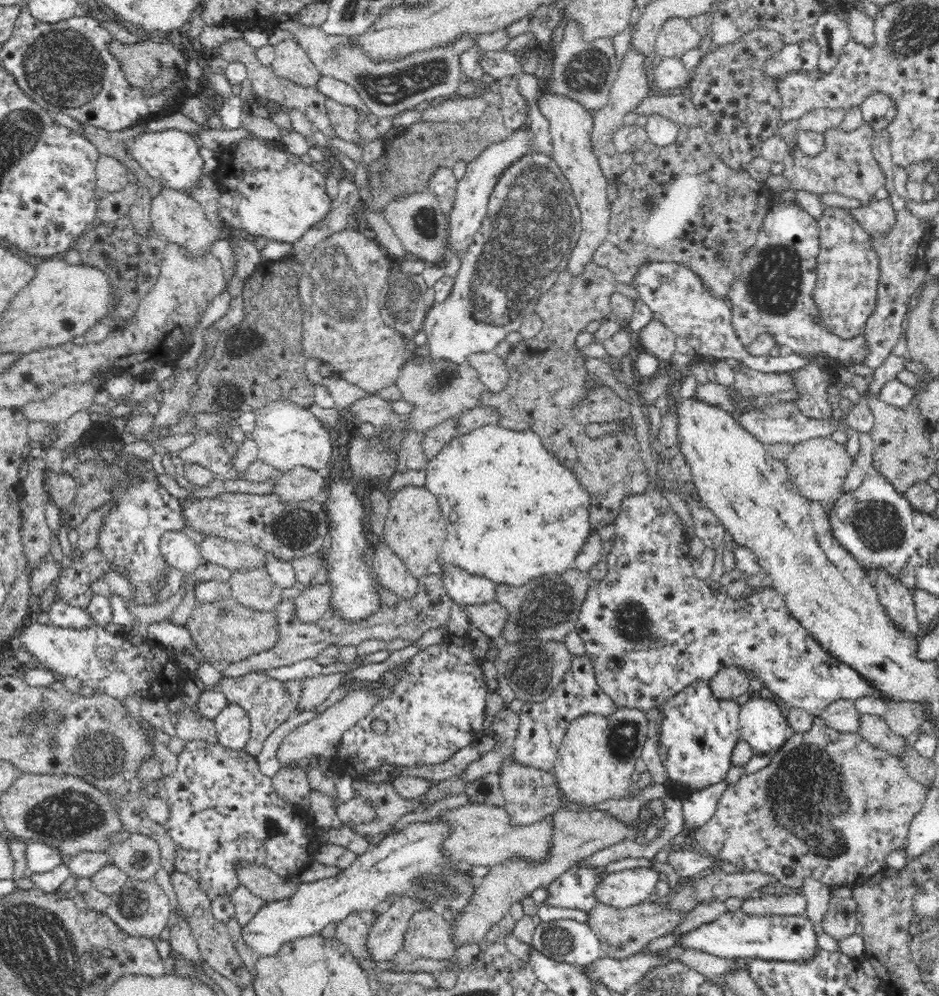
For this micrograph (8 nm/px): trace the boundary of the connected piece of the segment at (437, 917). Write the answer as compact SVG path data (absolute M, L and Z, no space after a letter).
M424 908L412 915L403 940L404 952L419 958L452 960L457 947L453 928L440 912Z

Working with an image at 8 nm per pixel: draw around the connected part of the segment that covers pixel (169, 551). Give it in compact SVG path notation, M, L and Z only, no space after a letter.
M184 530L166 531L159 540L159 549L169 568L178 568L183 573L194 572L206 562L199 545Z

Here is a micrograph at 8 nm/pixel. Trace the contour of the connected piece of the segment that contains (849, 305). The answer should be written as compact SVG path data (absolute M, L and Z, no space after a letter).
M827 207L817 220L819 226L819 253L817 274L813 299L820 309L819 319L825 327L840 338L848 340L862 335L868 316L874 312L877 300L877 284L879 278L879 259L876 251L870 245L867 232L859 226L856 219L848 213L848 209Z

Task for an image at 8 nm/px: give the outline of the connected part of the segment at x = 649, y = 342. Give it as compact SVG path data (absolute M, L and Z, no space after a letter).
M659 320L651 322L635 335L638 349L650 352L650 354L670 361L676 348L674 348L675 334Z

